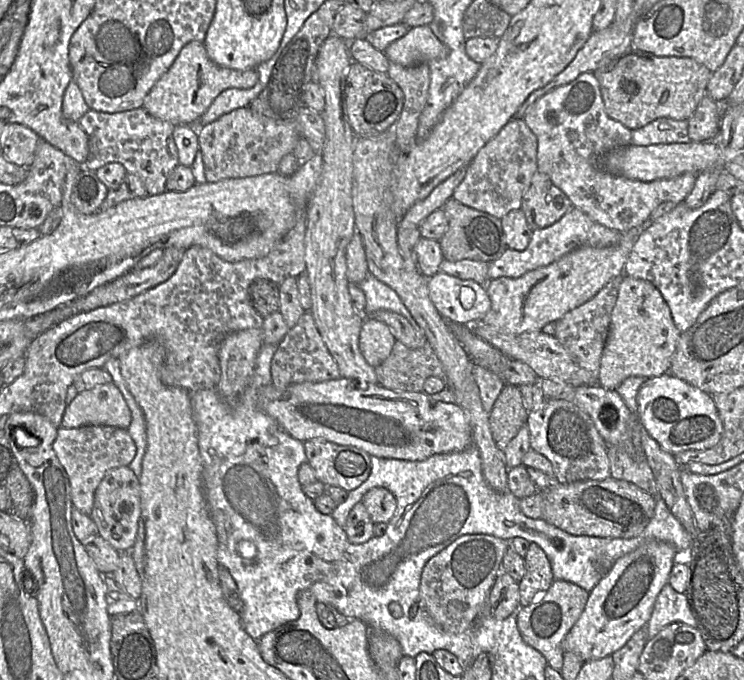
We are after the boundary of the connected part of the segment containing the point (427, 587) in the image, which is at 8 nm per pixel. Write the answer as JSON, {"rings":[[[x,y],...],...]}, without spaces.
{"rings":[[[468,534],[455,540],[424,566],[420,579],[419,609],[424,610],[432,622],[446,633],[466,631],[481,615],[489,591],[501,572],[507,549],[507,541],[488,534]]]}

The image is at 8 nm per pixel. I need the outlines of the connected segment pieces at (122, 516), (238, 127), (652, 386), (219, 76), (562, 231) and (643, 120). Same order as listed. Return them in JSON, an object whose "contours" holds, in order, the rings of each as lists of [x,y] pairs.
{"contours":[[[[129,466],[108,470],[95,491],[93,508],[89,515],[97,527],[97,534],[118,552],[130,552],[135,543],[140,514],[139,477]]],[[[250,107],[235,109],[197,130],[206,182],[277,172],[280,161],[293,151],[301,137],[295,119],[269,118]]],[[[670,373],[647,379],[637,396],[639,422],[647,433],[672,455],[716,446],[723,435],[723,423],[713,397]]],[[[203,43],[186,44],[169,69],[160,77],[146,95],[143,108],[152,116],[173,125],[196,123],[214,99],[229,88],[248,89],[258,82],[256,70],[238,71],[215,64],[207,55]]],[[[572,207],[554,224],[546,228],[534,230],[525,250],[517,251],[507,248],[498,259],[490,262],[488,266],[488,279],[493,280],[499,277],[518,278],[531,270],[557,261],[562,256],[577,248],[584,246],[614,246],[621,241],[622,236],[621,232],[595,222],[578,208]]],[[[632,50],[594,72],[605,111],[630,130],[659,118],[688,120],[706,95],[712,72],[688,57],[659,57]]]]}

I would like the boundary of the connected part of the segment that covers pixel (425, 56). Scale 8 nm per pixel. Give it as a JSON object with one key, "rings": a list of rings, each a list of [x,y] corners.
{"rings":[[[423,25],[410,28],[384,52],[391,63],[409,67],[444,58],[449,49],[436,37],[429,25]]]}

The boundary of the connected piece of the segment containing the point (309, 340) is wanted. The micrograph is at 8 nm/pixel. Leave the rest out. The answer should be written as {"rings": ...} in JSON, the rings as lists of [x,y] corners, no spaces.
{"rings":[[[305,311],[277,346],[271,361],[272,385],[285,389],[292,384],[323,382],[341,377],[339,368],[316,327],[313,316]]]}

